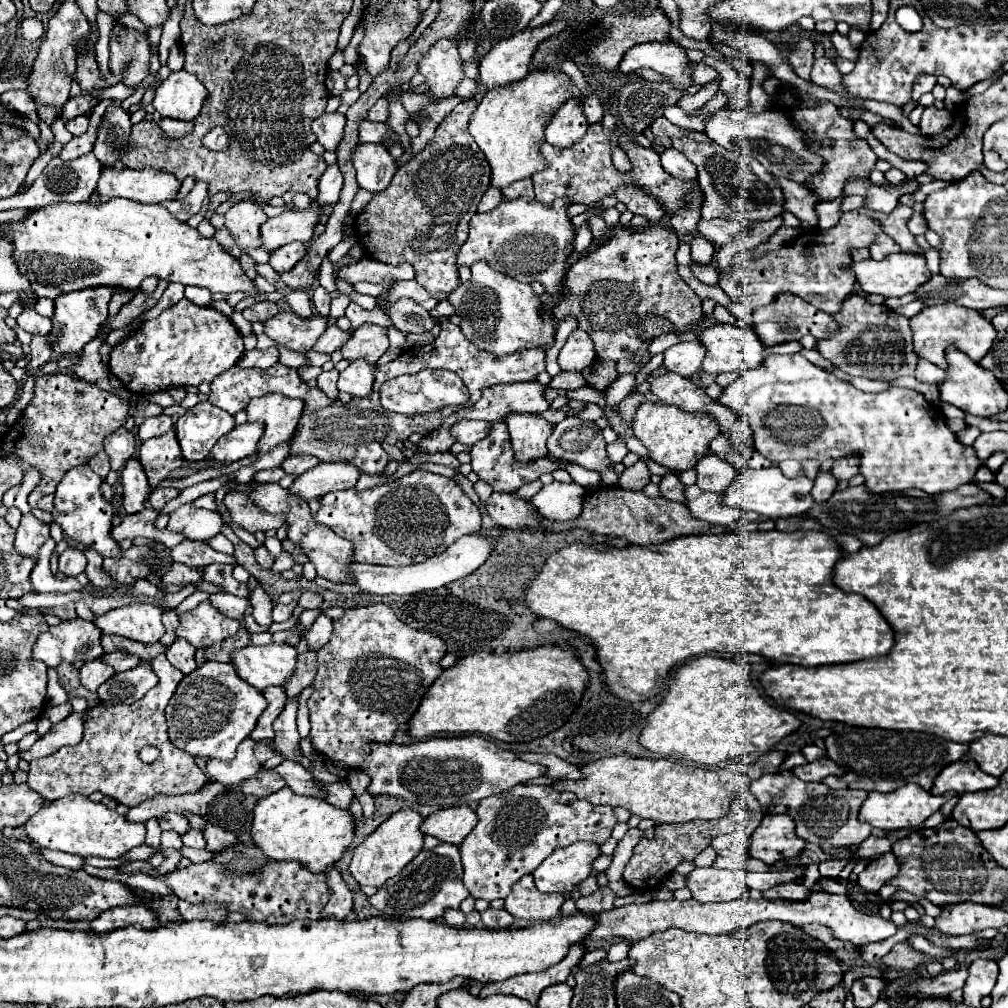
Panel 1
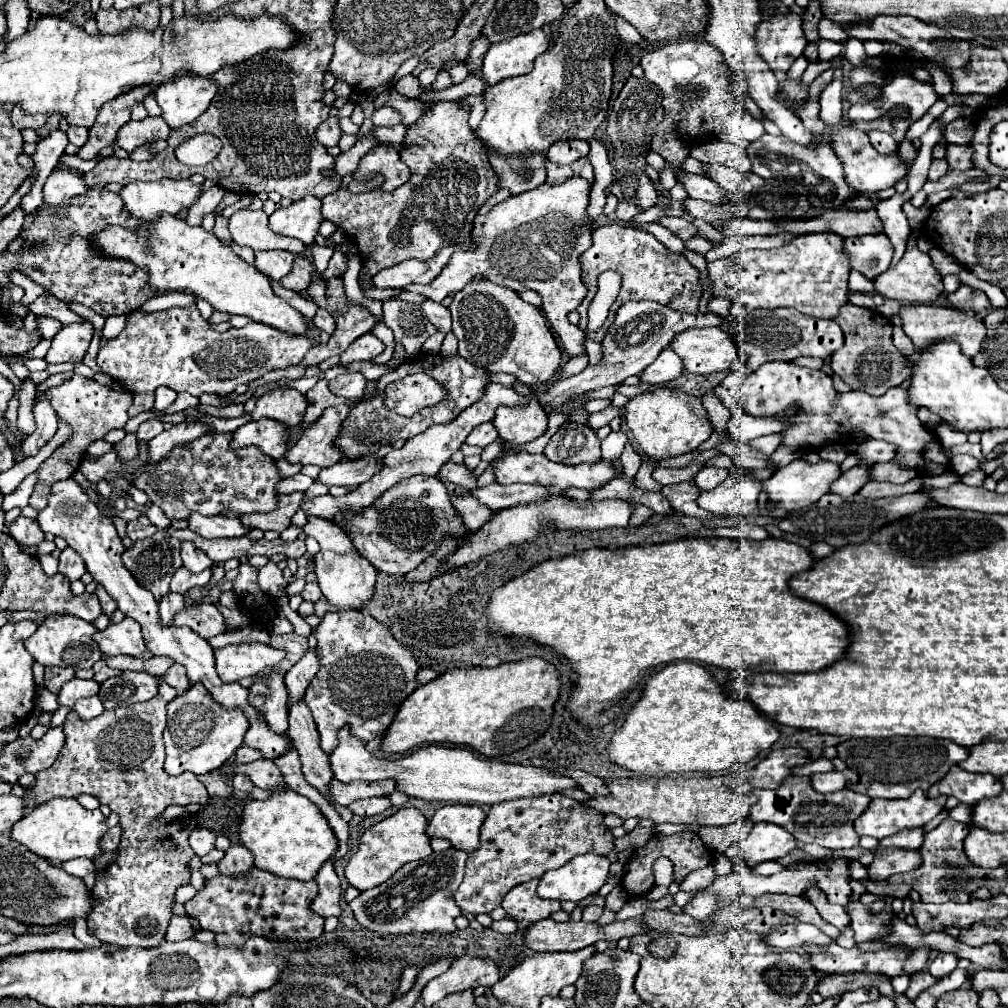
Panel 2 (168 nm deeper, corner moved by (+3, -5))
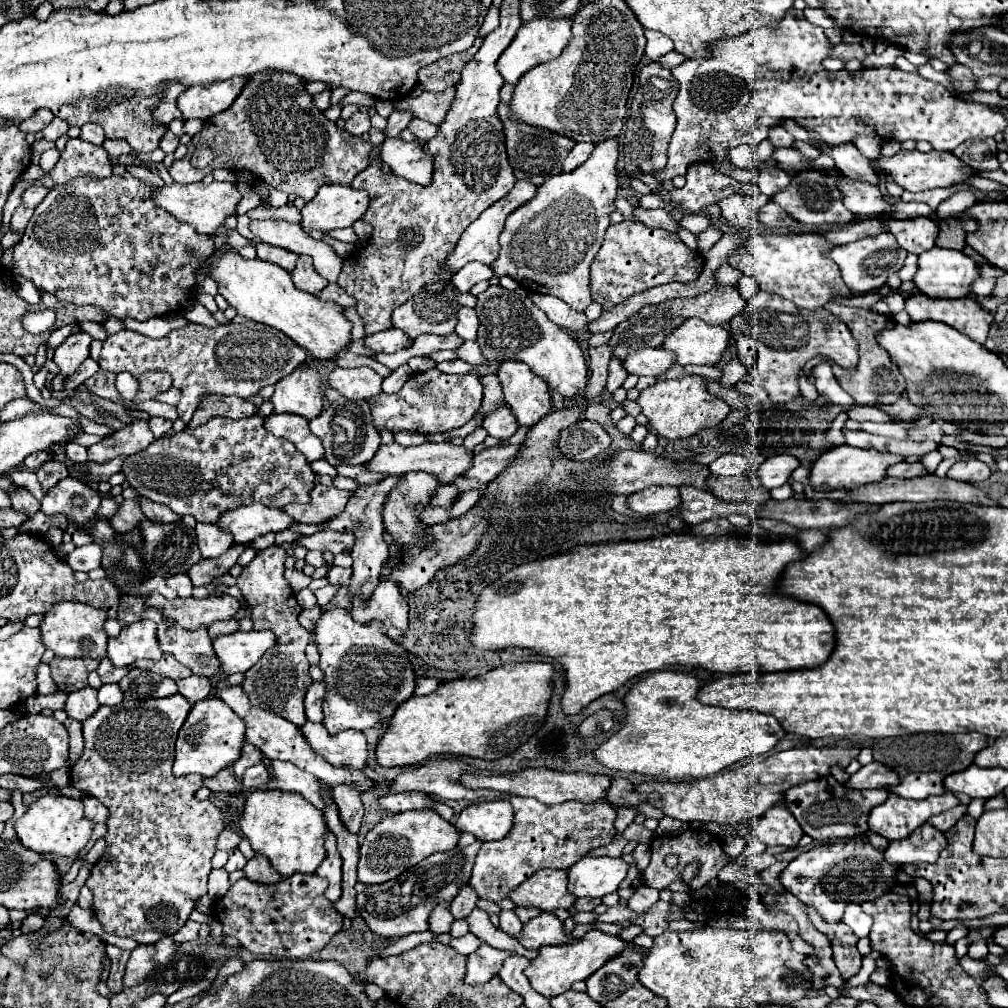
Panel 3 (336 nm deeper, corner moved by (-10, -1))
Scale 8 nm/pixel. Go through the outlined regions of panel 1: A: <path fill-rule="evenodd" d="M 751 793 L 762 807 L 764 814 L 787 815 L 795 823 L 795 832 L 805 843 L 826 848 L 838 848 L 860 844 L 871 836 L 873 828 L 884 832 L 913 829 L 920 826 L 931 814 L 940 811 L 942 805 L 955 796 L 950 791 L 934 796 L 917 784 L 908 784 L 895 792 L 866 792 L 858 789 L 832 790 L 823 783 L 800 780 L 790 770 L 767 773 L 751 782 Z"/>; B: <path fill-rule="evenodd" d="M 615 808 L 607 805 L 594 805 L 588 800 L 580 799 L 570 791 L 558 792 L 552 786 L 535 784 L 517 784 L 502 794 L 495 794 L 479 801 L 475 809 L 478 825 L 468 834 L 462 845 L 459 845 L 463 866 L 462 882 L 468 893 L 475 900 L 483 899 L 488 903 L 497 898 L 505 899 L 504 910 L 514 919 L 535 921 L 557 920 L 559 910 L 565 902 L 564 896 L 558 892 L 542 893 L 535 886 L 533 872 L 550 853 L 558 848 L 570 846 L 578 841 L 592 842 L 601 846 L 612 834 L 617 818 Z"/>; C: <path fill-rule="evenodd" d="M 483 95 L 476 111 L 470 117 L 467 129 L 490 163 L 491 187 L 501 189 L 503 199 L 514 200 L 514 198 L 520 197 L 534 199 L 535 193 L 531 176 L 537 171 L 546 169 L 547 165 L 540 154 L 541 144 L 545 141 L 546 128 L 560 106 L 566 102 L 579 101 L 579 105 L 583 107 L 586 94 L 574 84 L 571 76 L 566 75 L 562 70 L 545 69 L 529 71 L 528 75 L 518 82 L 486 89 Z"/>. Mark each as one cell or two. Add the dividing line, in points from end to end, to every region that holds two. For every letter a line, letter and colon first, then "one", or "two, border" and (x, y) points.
A: two, border (868, 793), (859, 808), (857, 816), (862, 822), (866, 822), (872, 828)
B: two, border (532, 875), (530, 873), (523, 875), (510, 888), (505, 899)
C: two, border (530, 177), (511, 181), (501, 189)

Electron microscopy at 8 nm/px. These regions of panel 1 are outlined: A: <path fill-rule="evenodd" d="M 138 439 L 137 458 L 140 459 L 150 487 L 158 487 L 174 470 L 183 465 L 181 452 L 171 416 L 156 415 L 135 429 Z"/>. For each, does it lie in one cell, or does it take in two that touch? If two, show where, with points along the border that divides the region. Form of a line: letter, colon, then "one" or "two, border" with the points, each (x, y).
A: two, border (174, 427), (172, 426), (162, 435), (149, 437), (139, 442)

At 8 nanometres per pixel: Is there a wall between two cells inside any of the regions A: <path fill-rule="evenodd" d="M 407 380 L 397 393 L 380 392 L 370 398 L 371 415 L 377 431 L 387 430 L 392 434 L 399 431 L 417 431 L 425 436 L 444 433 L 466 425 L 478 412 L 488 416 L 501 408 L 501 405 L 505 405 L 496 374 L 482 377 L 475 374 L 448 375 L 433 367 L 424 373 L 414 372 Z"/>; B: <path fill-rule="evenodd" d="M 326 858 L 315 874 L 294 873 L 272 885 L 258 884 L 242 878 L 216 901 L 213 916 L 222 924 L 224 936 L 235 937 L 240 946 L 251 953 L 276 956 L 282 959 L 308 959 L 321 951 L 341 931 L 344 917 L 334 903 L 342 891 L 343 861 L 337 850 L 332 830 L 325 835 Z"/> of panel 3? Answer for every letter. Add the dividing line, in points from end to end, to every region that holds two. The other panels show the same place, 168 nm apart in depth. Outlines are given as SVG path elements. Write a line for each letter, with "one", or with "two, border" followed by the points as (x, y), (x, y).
A: two, border (479, 377), (482, 388), (482, 400), (479, 411)
B: two, border (315, 874), (322, 876), (326, 880), (324, 894), (333, 903)

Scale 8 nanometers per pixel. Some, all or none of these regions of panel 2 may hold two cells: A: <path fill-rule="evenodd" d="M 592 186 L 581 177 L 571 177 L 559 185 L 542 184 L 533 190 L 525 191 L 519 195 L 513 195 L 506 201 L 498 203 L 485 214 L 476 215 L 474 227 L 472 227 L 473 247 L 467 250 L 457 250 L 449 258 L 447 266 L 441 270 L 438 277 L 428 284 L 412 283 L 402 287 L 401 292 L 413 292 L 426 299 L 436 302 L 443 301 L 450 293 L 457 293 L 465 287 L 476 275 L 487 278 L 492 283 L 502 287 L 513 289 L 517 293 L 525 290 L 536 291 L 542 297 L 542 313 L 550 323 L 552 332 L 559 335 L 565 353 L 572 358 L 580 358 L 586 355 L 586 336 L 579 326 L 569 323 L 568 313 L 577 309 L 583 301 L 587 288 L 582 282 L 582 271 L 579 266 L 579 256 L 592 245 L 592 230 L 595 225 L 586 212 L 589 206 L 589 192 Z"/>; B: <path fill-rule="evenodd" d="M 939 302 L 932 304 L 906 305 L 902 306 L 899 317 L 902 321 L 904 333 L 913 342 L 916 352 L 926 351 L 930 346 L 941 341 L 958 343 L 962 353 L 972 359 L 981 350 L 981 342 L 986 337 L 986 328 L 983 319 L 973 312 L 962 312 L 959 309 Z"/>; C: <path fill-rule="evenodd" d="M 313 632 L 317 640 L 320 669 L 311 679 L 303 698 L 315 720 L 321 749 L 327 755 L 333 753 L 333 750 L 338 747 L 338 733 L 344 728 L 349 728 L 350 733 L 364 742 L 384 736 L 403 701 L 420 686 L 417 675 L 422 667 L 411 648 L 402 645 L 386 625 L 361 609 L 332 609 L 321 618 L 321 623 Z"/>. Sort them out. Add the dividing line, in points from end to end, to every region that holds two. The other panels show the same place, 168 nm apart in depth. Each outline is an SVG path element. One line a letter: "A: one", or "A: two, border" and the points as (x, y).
A: one
B: one
C: one

